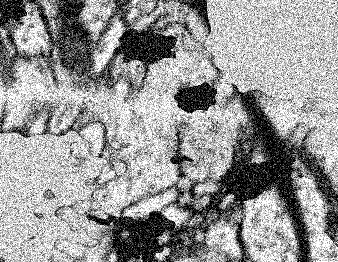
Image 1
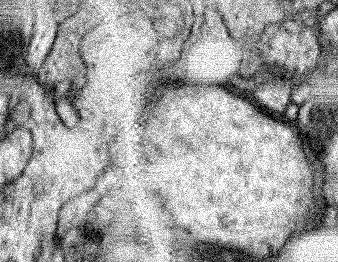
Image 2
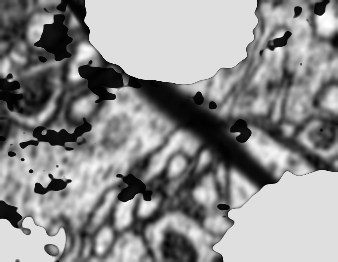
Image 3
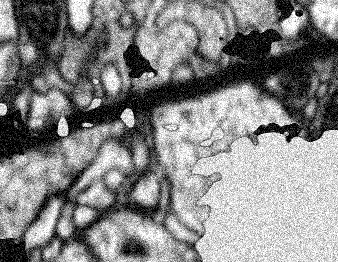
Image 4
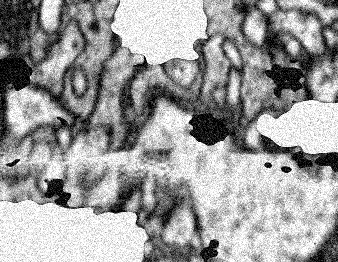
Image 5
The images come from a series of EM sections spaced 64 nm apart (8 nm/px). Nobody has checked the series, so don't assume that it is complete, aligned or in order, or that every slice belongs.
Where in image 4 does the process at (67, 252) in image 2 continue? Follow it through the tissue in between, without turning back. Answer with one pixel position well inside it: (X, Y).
(66, 229)

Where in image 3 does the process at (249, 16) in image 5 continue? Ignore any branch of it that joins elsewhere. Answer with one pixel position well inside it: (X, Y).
(330, 19)

